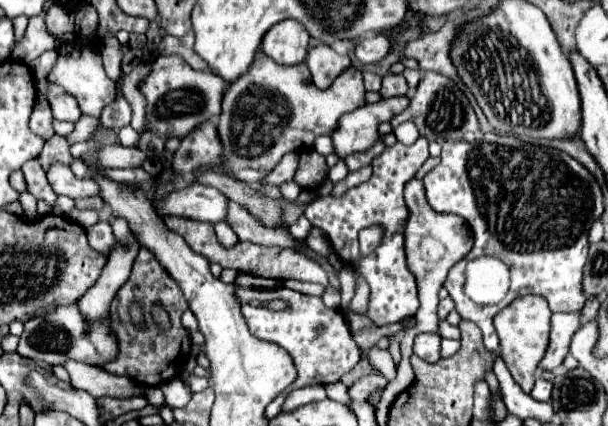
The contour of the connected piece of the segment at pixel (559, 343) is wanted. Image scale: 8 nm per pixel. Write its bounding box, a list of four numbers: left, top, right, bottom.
[538,313,580,371]

